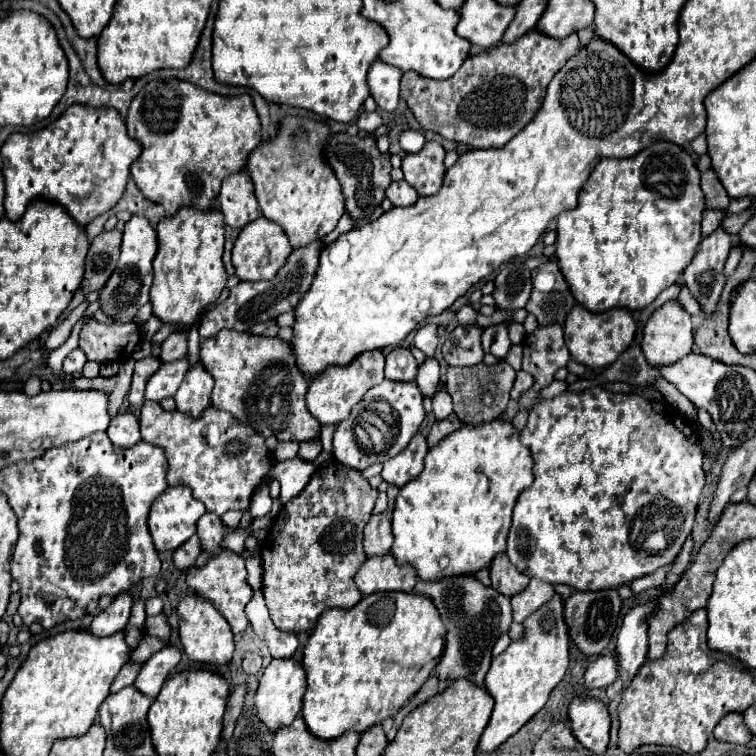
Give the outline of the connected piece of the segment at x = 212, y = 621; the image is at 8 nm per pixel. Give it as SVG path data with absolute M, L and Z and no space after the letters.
M187 596L179 602L179 636L181 644L185 648L185 654L199 664L211 664L211 666L223 666L233 658L233 632L227 624L227 620L217 612L217 608L211 602L201 600L201 596Z

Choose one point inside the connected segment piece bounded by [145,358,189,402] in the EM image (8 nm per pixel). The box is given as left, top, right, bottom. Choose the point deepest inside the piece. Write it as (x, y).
(163, 384)

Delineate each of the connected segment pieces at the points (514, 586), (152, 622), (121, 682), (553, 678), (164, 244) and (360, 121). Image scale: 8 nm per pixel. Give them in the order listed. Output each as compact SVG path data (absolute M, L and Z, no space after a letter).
M505 554L497 556L491 564L491 586L497 588L497 592L503 592L503 596L515 596L523 592L529 584L529 578L523 576Z
M160 613L157 616L147 617L145 631L148 635L161 638L162 640L170 640L172 633L164 613Z
M128 662L125 666L123 666L111 684L110 693L114 694L115 692L121 690L121 688L132 685L141 668L142 664L132 662Z
M555 594L553 600L549 600L537 612L533 612L523 624L525 624L525 638L523 640L513 640L511 646L501 656L495 656L493 662L491 662L491 668L485 676L483 688L493 696L495 708L491 712L491 720L485 728L485 732L481 734L479 752L493 752L507 738L511 738L517 730L521 730L547 704L551 690L563 680L563 676L567 672L567 666L569 666L569 634L567 634L567 626L565 626L565 620L563 620L563 600L561 600L561 596Z
M181 208L175 216L165 218L157 226L159 248L153 260L155 280L149 292L149 302L153 306L153 316L157 316L163 324L175 324L179 330L189 330L199 324L203 310L213 304L227 282L227 272L221 262L223 256L223 216L221 212L199 212L197 208Z
M361 112L359 118L357 118L357 126L359 126L361 130L371 132L371 134L373 134L381 124L383 124L383 120L381 120L381 116L379 116L377 112Z

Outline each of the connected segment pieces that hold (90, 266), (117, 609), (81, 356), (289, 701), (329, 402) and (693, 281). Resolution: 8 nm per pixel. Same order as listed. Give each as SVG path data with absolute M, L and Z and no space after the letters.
M115 228L111 232L101 232L89 246L85 258L85 276L81 282L81 290L97 292L105 286L109 276L113 274L121 248L121 232Z
M125 592L119 594L109 608L105 608L101 614L97 614L93 618L93 622L89 626L89 634L101 638L101 636L109 636L109 634L123 630L129 620L131 606L133 606L131 594L125 594Z
M75 348L73 352L69 352L69 354L67 354L67 358L65 358L65 362L63 362L63 372L75 374L77 370L83 370L85 362L87 362L85 352L79 352L79 348Z
M293 658L287 660L273 660L261 680L259 680L259 688L255 694L255 710L257 710L257 718L271 730L277 732L283 726L289 726L301 712L301 704L303 704L303 694L307 688L307 680L305 680L305 672L301 668L299 662L295 662Z
M373 350L373 352L365 352L365 354L357 356L345 368L335 366L335 368L325 370L325 374L317 376L309 384L309 390L307 390L307 408L309 408L309 412L321 424L335 424L337 426L341 420L345 420L351 414L351 408L365 396L365 392L383 380L383 364L385 364L383 352Z
M717 228L711 236L707 236L699 244L695 258L683 272L685 284L691 290L691 294L697 298L705 316L711 316L717 310L723 286L727 282L723 268L731 246L733 246L733 236Z

